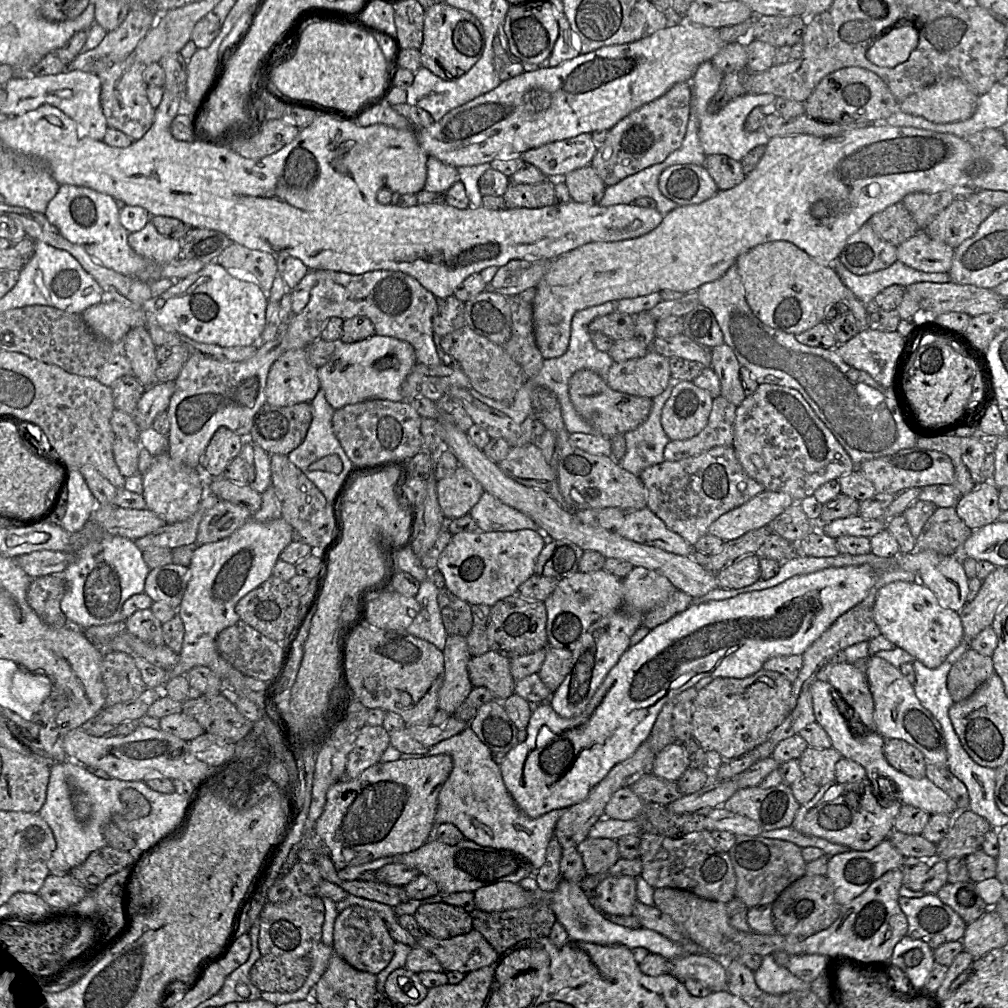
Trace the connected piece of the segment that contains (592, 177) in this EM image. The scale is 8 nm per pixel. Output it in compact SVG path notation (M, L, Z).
M591 164L567 173L564 180L571 199L579 203L599 204L607 187Z

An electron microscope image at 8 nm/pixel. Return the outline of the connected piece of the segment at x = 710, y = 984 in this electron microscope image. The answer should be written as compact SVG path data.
M689 954L670 960L669 972L682 981L697 980L712 992L727 991L728 972L716 957L709 954Z

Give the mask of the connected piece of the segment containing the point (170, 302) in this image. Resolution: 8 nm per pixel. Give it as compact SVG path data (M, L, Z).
M217 262L179 280L155 301L155 319L167 332L178 332L205 344L221 347L251 346L260 342L266 323L268 293L254 283L240 280Z

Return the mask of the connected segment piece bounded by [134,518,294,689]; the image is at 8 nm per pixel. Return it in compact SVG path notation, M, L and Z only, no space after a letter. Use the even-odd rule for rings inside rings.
M283 518L274 519L268 522L259 522L250 519L242 527L237 529L230 536L204 545L200 545L193 553L191 563L189 565L189 581L179 607L176 609L184 624L184 637L182 649L179 654L179 662L169 671L165 671L160 667L148 662L141 656L135 656L134 662L141 673L141 677L145 685L149 689L162 687L166 683L180 675L185 675L195 666L205 666L213 669L213 659L216 659L218 651L215 646L217 635L225 628L230 627L240 620L239 615L235 611L236 604L247 593L260 586L271 575L272 569L279 559L280 553L291 543L294 529Z

